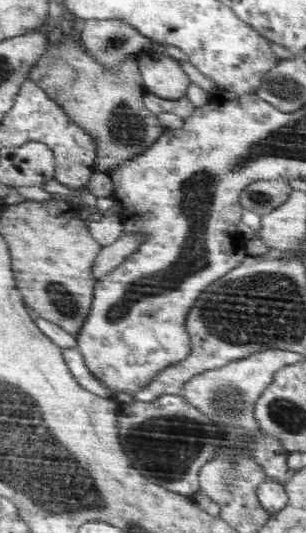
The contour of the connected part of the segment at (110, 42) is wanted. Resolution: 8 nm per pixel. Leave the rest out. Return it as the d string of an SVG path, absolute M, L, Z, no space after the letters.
M119 19L84 22L80 34L84 49L109 71L118 71L116 68L126 54L143 52L152 41Z

